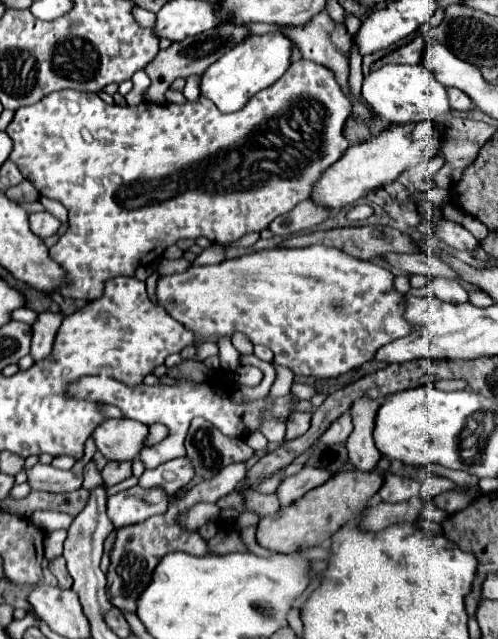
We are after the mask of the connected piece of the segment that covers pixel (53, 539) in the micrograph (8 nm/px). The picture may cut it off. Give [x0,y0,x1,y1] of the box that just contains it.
[44,530,66,561]

